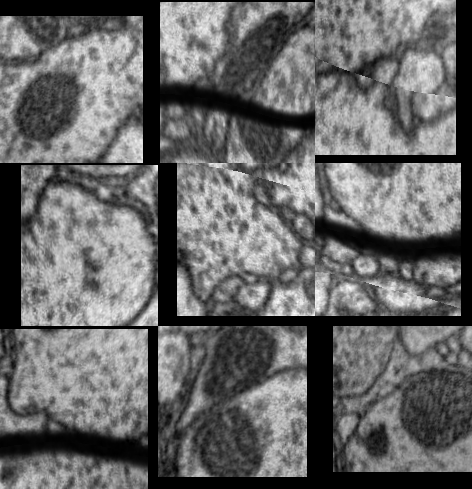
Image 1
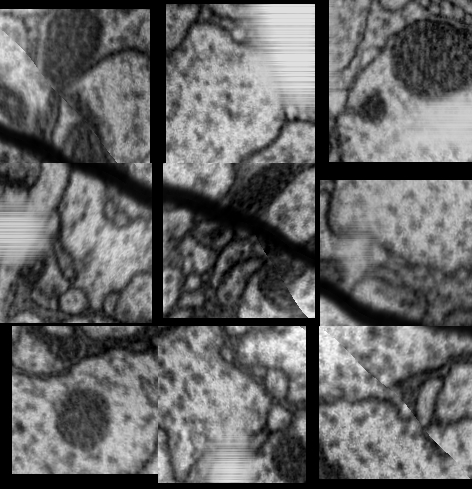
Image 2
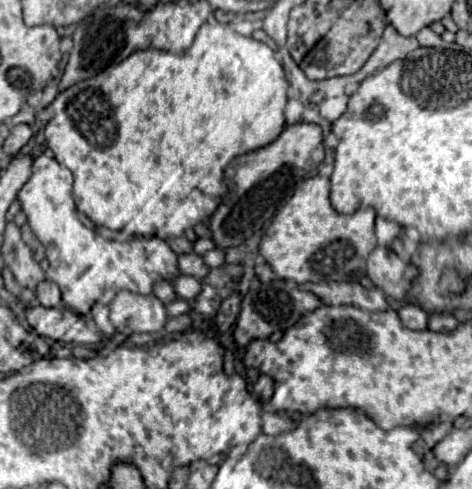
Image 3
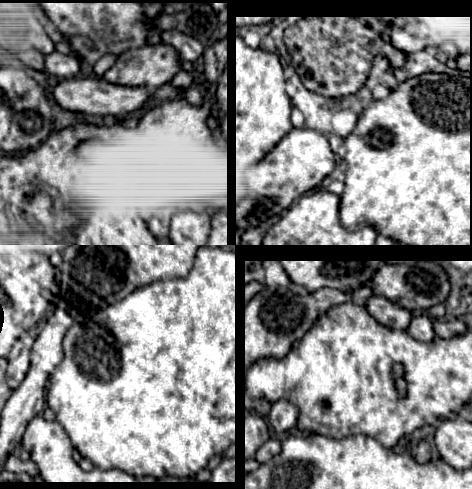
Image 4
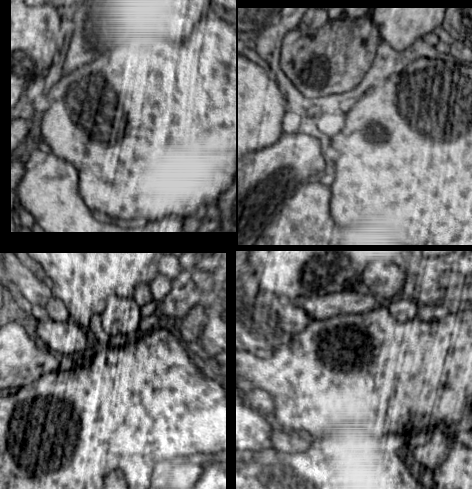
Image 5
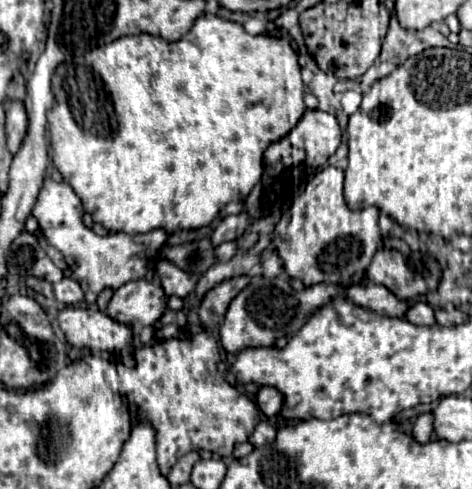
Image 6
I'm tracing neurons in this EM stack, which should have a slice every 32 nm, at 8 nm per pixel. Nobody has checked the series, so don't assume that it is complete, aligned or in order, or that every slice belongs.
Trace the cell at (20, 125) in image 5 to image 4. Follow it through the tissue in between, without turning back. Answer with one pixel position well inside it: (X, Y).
(18, 369)

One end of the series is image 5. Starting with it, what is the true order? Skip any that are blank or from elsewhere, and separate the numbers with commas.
5, 3, 1, 2, 6, 4

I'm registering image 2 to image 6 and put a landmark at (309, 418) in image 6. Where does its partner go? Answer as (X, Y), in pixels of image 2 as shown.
(334, 398)

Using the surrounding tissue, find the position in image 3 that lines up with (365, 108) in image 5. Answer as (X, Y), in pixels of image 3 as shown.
(367, 90)

